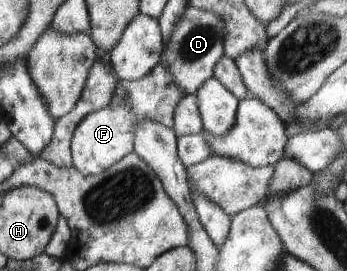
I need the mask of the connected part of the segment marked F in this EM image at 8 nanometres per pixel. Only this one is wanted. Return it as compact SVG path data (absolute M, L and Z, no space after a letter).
M158 63L153 72L140 80L119 80L112 100L103 109L88 114L74 129L70 150L73 166L84 176L94 176L116 164L133 151L135 124L142 120L152 120L168 128L178 102L184 98L182 90L172 82L168 66Z

